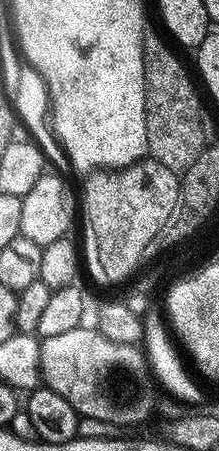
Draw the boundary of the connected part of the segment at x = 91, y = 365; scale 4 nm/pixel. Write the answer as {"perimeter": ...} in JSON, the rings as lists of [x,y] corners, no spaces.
{"perimeter":[[[82,327],[66,331],[63,335],[51,335],[41,341],[41,374],[44,384],[51,391],[59,391],[82,418],[102,421],[105,425],[141,425],[153,413],[157,405],[159,385],[150,368],[144,348],[127,343],[115,343],[104,337],[96,328]]]}

